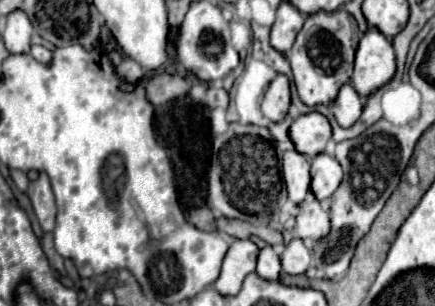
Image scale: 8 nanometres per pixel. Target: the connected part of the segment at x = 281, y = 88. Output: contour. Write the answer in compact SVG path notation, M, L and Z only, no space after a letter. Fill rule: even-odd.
M277 74L273 78L273 82L269 84L267 92L265 92L265 98L263 98L263 114L273 120L273 122L279 122L283 120L283 116L287 114L287 108L289 108L289 102L291 102L291 94L289 94L289 78L285 74Z

